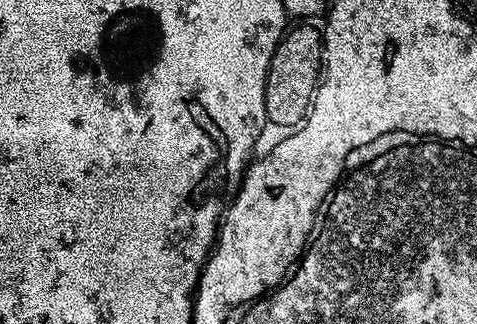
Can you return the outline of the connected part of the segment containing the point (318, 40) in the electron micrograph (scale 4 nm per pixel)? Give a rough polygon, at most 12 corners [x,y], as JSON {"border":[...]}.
{"border":[[300,22],[267,68],[264,115],[299,127],[323,73],[323,33]]}

